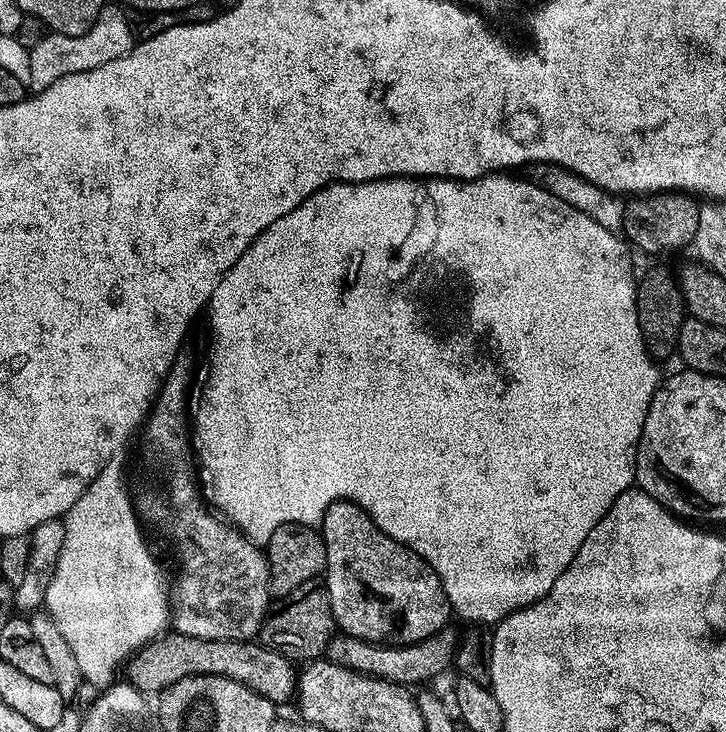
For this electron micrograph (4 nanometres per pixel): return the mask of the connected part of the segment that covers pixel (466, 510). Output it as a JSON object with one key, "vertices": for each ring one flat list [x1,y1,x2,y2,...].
{"vertices":[[489,174,489,175,487,175,487,176,479,176,479,178,477,178,477,180,450,180,450,179,447,179,447,178,409,178,409,177,406,177,406,176,389,176,389,177,388,177,388,179,387,179,387,180,367,180,367,181,366,181,366,182,362,182,362,183,361,183,361,184,345,184,345,183,343,183,343,182,333,182,333,183,331,183,331,184,328,184,328,185,327,185,327,186,325,186,325,187,324,187,324,188,319,188,319,189,318,189,318,190,317,190,317,191,316,191,316,192,315,192,315,193,314,193,314,194,310,194,310,198,306,198,306,199,305,199,305,200,304,200,304,201,303,201,303,202,302,202,302,203,300,203,300,204,299,204,299,205,298,205,298,207,296,207,296,208,295,208,295,209,294,209,294,210,290,210,290,214,286,214,286,215,285,215,285,216,283,216,283,217,282,217,282,218,278,218,278,222,274,222,274,223,273,223,273,224,272,224,272,225,270,225,270,226,269,226,269,228,267,228,267,230,265,230,265,232,264,232,264,233,262,233,262,235,260,235,260,237,258,237,258,239,256,239,256,240,255,240,255,241,254,241,254,242,253,242,253,243,252,243,252,245,250,245,250,246,249,246,249,248,248,248,248,249,246,249,246,250,245,250,245,252,244,252,244,253,243,253,243,254,242,254,242,258,238,258,238,262,234,262,234,266,230,266,230,270,229,270,229,271,228,271,228,272,226,272,226,273,225,273,225,274,224,274,224,276,223,276,223,278,222,278,222,279,221,279,221,280,220,280,220,281,219,281,219,282,218,282,218,286,217,286,217,287,216,287,216,289,215,289,215,290,214,290,214,294,213,294,213,295,212,295,212,298,211,298,211,301,210,301,210,312,211,312,211,308,212,308,212,373,210,373,210,374,209,374,209,376,208,376,208,385,206,385,206,386,205,386,205,388,204,388,204,404,200,404,200,405,198,405,198,406,197,406,197,408,196,408,196,412,195,412,195,408,194,408,194,456,195,456,195,459,196,459,196,456,197,456,197,458,198,458,198,459,200,459,200,460,204,460,204,480,205,480,205,482,206,482,206,483,208,483,208,488,209,488,209,490,210,490,210,491,212,491,212,500,213,500,213,501,212,501,212,500,211,500,211,503,212,503,212,504,213,504,213,505,215,505,215,504,214,504,214,503,216,503,216,504,217,504,217,506,218,506,218,507,220,507,220,508,221,508,221,510,222,510,222,511,224,511,224,512,225,512,225,514,226,514,226,515,228,515,228,516,229,516,229,518,230,518,230,519,232,519,232,520,233,520,233,522,234,522,234,523,236,523,236,524,233,524,233,525,236,525,236,526,237,526,237,527,238,527,238,528,239,528,239,529,240,529,240,530,241,530,241,531,242,531,242,532,244,532,244,534,245,534,245,535,246,535,246,536,247,536,247,537,248,537,248,539,250,539,250,540,254,540,254,541,257,541,257,542,267,542,267,540,268,540,268,539,269,539,269,538,270,538,270,534,274,534,274,530,278,530,278,526,282,526,282,525,283,525,283,524,311,524,311,525,313,525,313,526,316,526,316,525,319,525,319,524,320,524,320,523,321,523,321,521,323,521,323,519,324,519,324,515,325,515,325,514,326,514,326,510,327,510,327,509,328,509,328,508,329,508,329,507,330,507,330,506,331,506,331,505,332,505,332,504,333,504,333,503,334,503,334,501,336,501,336,500,350,500,350,501,352,501,352,503,353,503,353,504,357,504,357,506,359,506,359,507,360,507,360,509,362,509,362,510,363,510,363,511,364,511,364,512,366,512,366,513,367,513,367,514,368,514,368,516,369,516,369,518,371,518,371,519,372,519,372,520,373,520,373,522,375,522,375,523,376,523,376,524,377,524,377,526,379,526,379,528,381,528,381,530,382,530,382,531,384,531,384,532,385,532,385,534,387,534,387,535,388,535,388,536,389,536,389,537,390,537,390,538,394,538,394,539,395,539,395,540,396,540,396,541,397,541,397,542,399,542,399,544,404,544,404,545,405,545,405,546,407,546,407,548,409,548,409,549,410,549,410,550,414,550,414,554,418,554,418,555,419,555,419,556,421,556,421,557,422,557,422,558,423,558,423,560,425,560,425,562,427,562,427,563,428,563,428,565,429,565,429,566,431,566,431,568,432,568,432,569,434,569,434,571,435,571,435,572,437,572,437,574,439,574,439,576,440,576,440,580,441,580,441,582,443,582,443,583,444,583,444,589,445,589,445,590,446,590,446,598,447,598,447,599,448,599,448,607,449,607,449,609,451,609,451,611,452,611,452,612,453,612,453,613,455,613,455,615,456,615,456,612,457,612,457,614,458,614,458,615,460,615,460,616,461,616,461,618,462,618,462,619,464,619,464,620,473,620,473,622,474,622,474,623,476,623,476,624,489,624,489,626,495,626,495,625,497,625,497,624,499,624,499,623,500,623,500,621,502,621,502,620,505,620,505,618,507,618,507,616,509,616,509,615,510,615,510,614,511,614,511,612,517,612,517,611,518,611,518,610,519,610,519,609,520,609,520,608,525,608,525,607,526,607,526,606,530,606,530,605,531,605,531,604,533,604,533,603,534,603,534,602,538,602,538,601,539,601,539,600,541,600,541,599,542,599,542,598,543,598,543,597,544,597,544,595,546,595,546,593,547,593,547,592,548,592,548,591,549,591,549,590,550,590,550,586,554,586,554,582,558,582,558,578,559,578,559,577,560,577,560,575,561,575,561,574,563,574,563,573,564,573,564,571,565,571,565,570,566,570,566,566,570,566,570,562,574,562,574,554,578,554,578,550,579,550,579,549,580,549,580,547,581,547,581,546,582,546,582,542,586,542,586,534,590,534,590,530,594,530,594,526,595,526,595,525,596,525,596,523,597,523,597,522,598,522,598,521,600,521,600,519,601,519,601,518,602,518,602,517,603,517,603,516,604,516,604,515,605,515,605,514,606,514,606,513,608,513,608,511,609,511,609,510,610,510,610,506,614,506,614,502,615,502,615,501,616,501,616,500,617,500,617,498,618,498,618,497,620,497,620,495,621,495,621,494,622,494,622,493,623,493,623,492,624,492,624,491,625,491,625,490,627,490,627,488,630,488,630,487,633,487,633,484,634,484,634,477,635,477,635,475,636,475,636,447,637,447,637,446,638,446,638,442,639,442,639,441,640,441,640,435,641,435,641,434,642,434,642,426,643,426,643,425,644,425,644,423,645,423,645,422,646,422,646,414,647,414,647,413,648,413,648,411,649,411,649,410,650,410,650,402,651,402,651,401,652,401,652,399,653,399,653,398,654,398,654,394,655,394,655,393,656,393,656,390,657,390,657,388,659,388,659,387,660,387,660,385,661,385,661,383,662,383,662,375,661,375,661,376,660,376,660,372,659,372,659,370,658,370,658,369,656,369,656,367,658,367,658,364,657,364,657,361,656,361,656,360,655,360,655,359,653,359,653,357,651,357,651,356,649,356,649,354,648,354,648,350,647,350,647,347,646,347,646,345,645,345,645,342,644,342,644,335,642,335,642,334,641,334,641,333,640,333,640,323,638,323,638,322,637,322,637,321,636,321,636,281,637,281,637,277,636,277,636,276,635,276,635,275,633,275,633,276,632,276,632,260,631,260,631,258,630,258,630,257,628,257,628,252,629,252,629,253,630,253,630,248,629,248,629,245,628,245,628,244,627,244,627,243,625,243,625,241,624,241,624,240,623,240,623,239,621,239,621,237,620,237,620,236,619,236,619,235,617,235,617,233,614,233,614,232,611,232,611,231,610,231,610,230,606,230,606,227,605,227,605,226,600,226,600,225,599,225,599,224,598,224,598,222,596,222,596,221,595,221,595,220,594,220,594,219,592,219,592,218,591,218,591,217,590,217,590,216,588,216,588,215,587,215,587,214,586,214,586,213,583,213,583,212,582,212,582,210,578,210,578,209,575,209,575,208,574,208,574,206,570,206,570,205,567,205,567,204,566,204,566,202,564,202,564,201,563,201,563,200,562,200,562,198,558,198,558,197,556,197,556,196,553,196,553,195,552,195,552,193,551,193,551,192,550,192,550,191,549,191,549,190,548,190,548,188,547,188,547,187,544,187,544,186,541,186,541,188,539,188,539,186,538,186,538,185,536,185,536,184,531,184,531,182,530,182,530,181,528,181,528,180,515,180,515,178,514,178,514,177,512,177,512,176,515,176,515,175,512,175,512,174]]}

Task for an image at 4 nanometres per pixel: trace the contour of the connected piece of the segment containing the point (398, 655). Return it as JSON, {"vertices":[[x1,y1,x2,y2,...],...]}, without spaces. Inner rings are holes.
{"vertices":[[449,626,440,632,435,632,430,638,421,640,419,644,401,644,399,646,385,646,380,642,363,640,343,634,333,635,328,643,326,658,331,664,342,666,346,670,354,670,363,676,373,676,375,680,385,680,391,684,424,684,435,676,440,676,449,667,453,667,456,659,456,649,462,640,456,637,455,627]]}

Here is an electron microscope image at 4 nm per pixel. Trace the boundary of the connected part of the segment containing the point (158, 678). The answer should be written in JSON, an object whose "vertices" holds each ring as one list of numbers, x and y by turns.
{"vertices":[[172,630,161,634,149,644,144,645,127,661,127,683,143,694,159,694,171,684,187,676,225,676,258,694,262,694,271,704,283,706,288,699,298,692,298,672,293,661,275,652,273,648,264,647,260,642,243,640,203,640,187,636]]}

